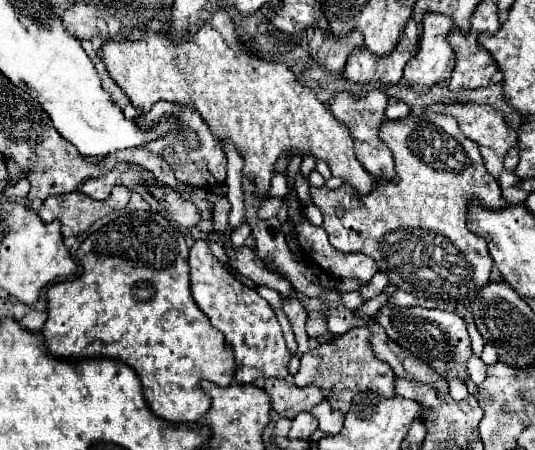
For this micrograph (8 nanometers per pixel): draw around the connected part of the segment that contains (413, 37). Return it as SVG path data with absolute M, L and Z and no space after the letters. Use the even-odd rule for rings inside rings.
M411 20L403 30L403 40L399 40L399 44L395 46L395 52L391 52L391 56L383 56L383 60L371 56L367 48L353 52L343 70L343 78L353 84L379 82L385 88L399 84L405 64L417 52L419 32L421 32L421 26L415 24L415 20Z

